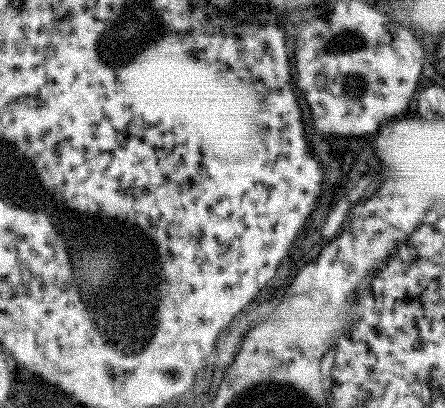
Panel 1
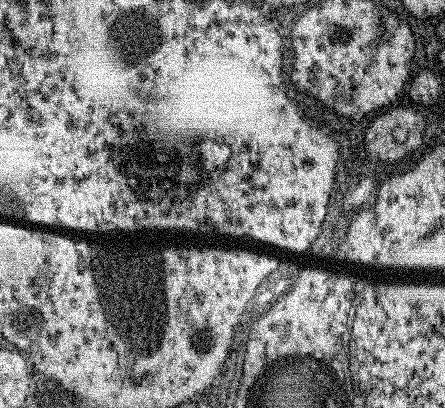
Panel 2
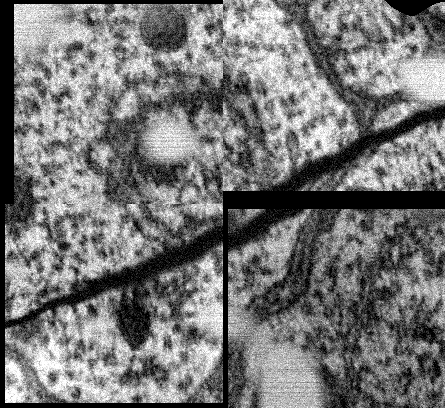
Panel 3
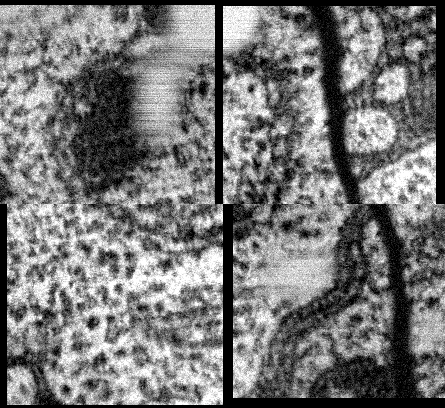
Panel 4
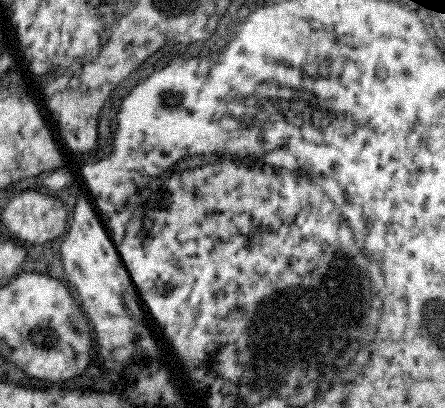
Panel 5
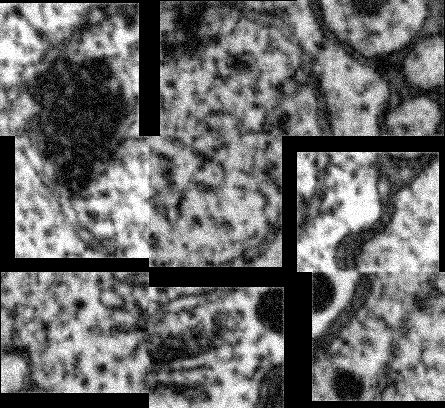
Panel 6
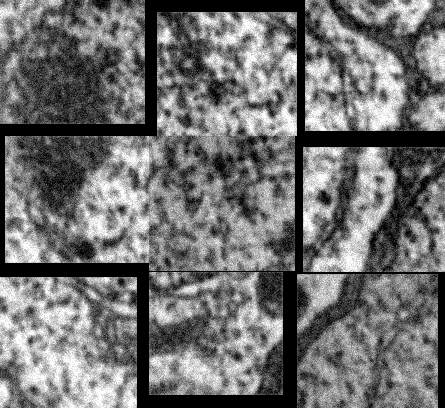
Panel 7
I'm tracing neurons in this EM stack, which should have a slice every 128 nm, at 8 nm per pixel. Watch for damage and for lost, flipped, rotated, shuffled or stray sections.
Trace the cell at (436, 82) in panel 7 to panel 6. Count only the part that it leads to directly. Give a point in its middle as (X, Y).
(428, 66)

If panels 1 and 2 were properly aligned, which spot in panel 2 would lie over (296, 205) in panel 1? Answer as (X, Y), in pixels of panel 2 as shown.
(292, 220)

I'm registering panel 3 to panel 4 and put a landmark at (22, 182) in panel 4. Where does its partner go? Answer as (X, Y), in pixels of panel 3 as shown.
(40, 196)

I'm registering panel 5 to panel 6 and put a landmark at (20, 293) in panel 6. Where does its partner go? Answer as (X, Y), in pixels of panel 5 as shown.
(438, 174)

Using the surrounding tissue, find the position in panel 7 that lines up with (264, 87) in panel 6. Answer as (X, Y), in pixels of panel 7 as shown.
(262, 97)

